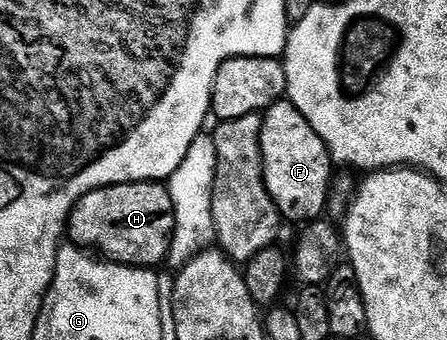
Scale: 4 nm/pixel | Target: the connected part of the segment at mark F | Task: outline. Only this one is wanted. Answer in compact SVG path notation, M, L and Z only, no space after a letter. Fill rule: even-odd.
M288 100L277 101L264 111L261 123L261 167L265 173L267 192L277 206L277 211L281 213L282 219L289 221L290 218L293 222L308 224L326 213L331 193L329 177L332 176L333 170L335 171L335 163L315 128L307 124L303 112L299 112L299 108L295 108Z

